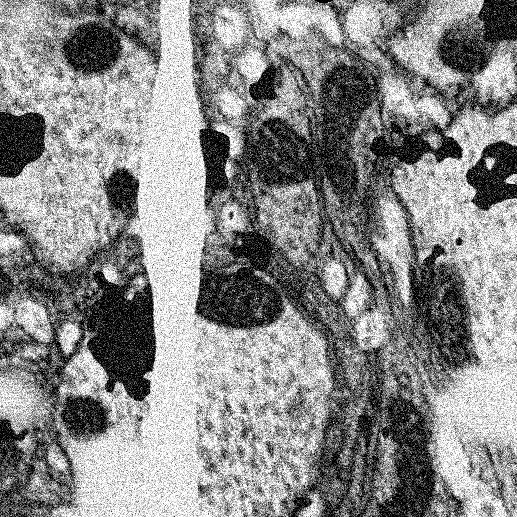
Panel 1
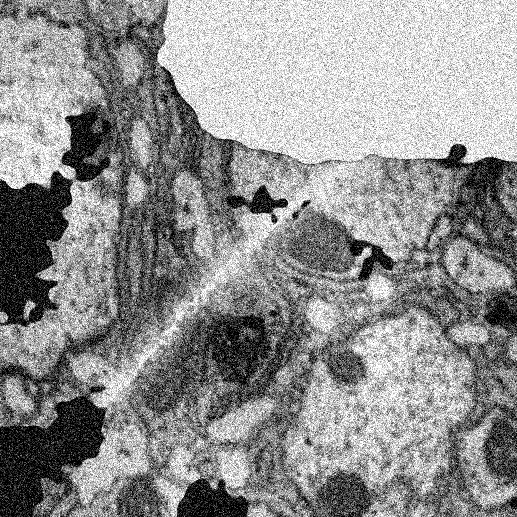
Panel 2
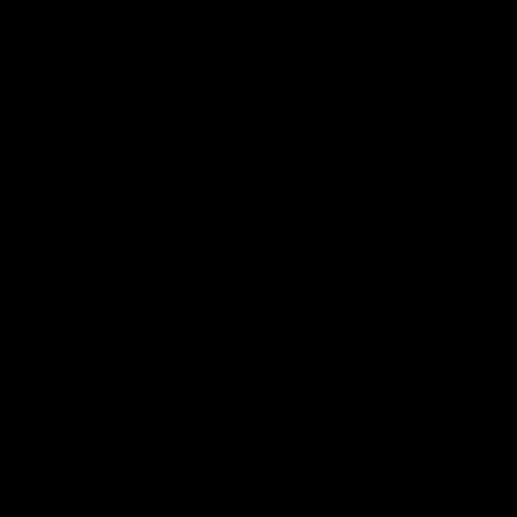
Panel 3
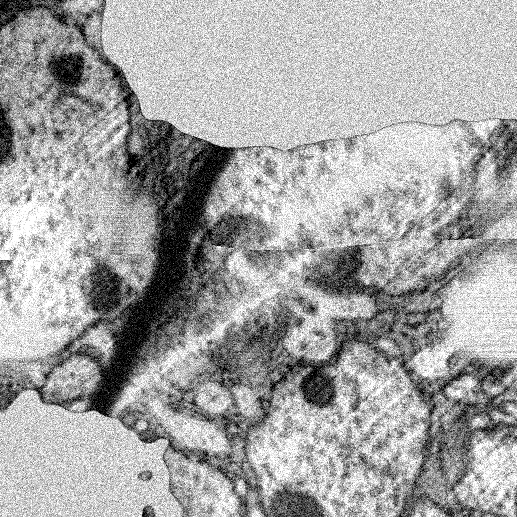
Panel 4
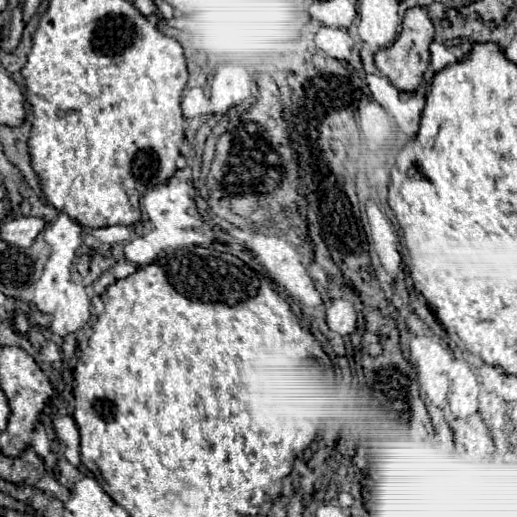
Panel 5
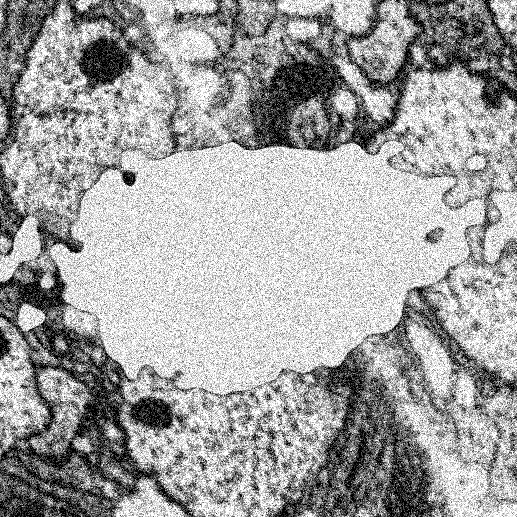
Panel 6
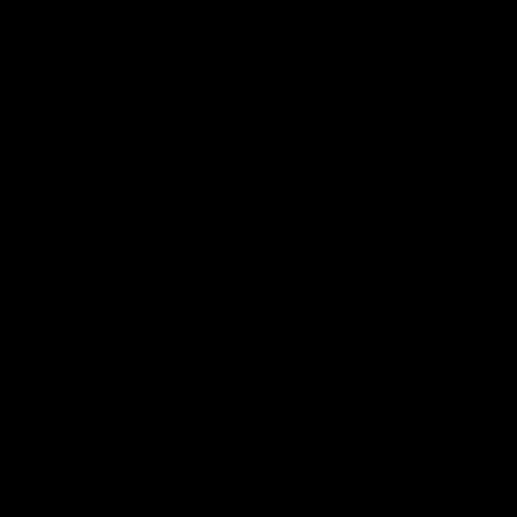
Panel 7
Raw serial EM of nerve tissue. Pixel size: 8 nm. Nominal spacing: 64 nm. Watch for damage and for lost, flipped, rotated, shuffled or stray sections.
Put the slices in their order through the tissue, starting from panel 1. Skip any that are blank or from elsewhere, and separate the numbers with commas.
1, 2, 6, 5, 4

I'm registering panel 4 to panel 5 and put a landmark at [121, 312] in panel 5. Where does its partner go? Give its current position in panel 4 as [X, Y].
[427, 255]

